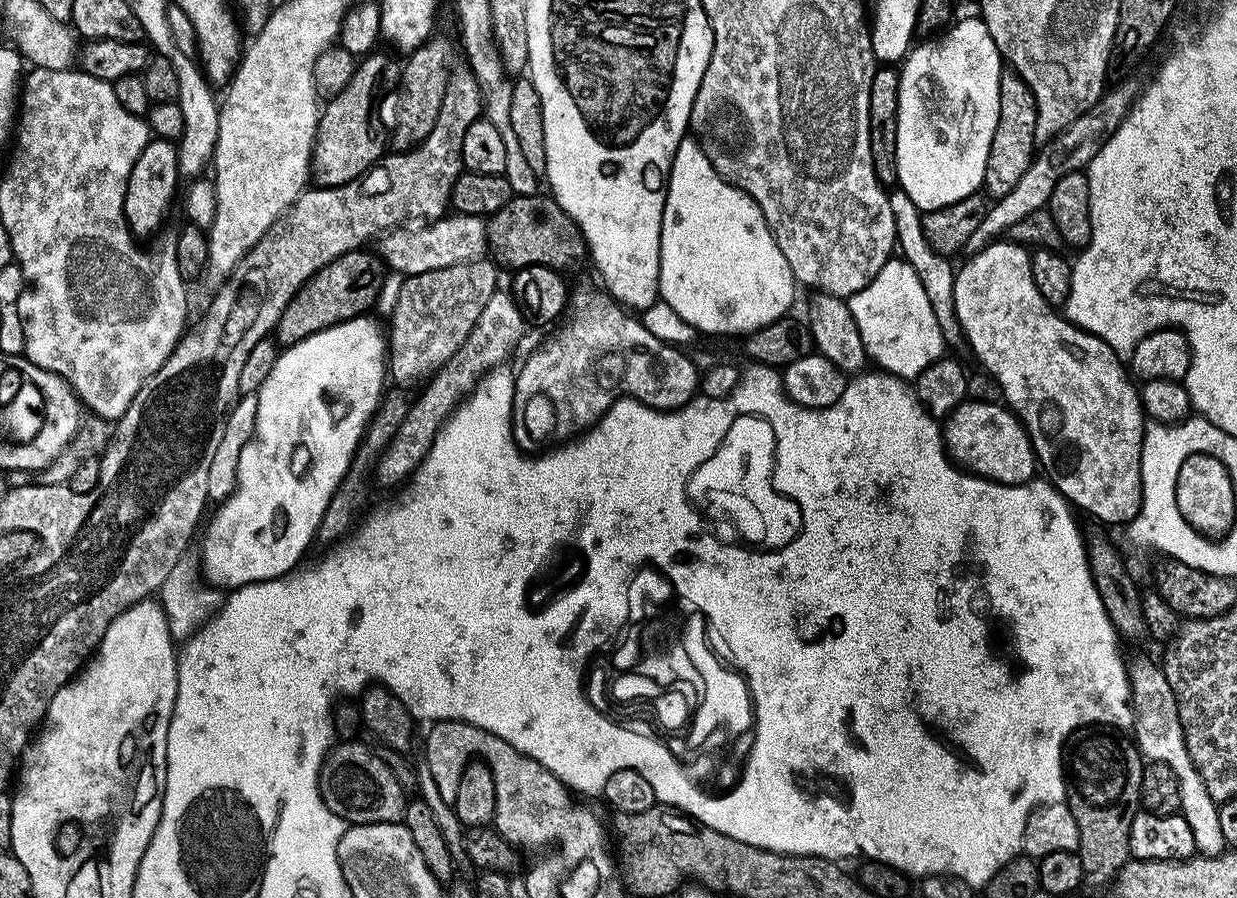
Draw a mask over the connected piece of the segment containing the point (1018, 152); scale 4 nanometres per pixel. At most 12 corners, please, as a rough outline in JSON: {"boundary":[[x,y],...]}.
{"boundary":[[1000,83],[998,130],[983,191],[1006,198],[1037,155],[1036,99]]}

